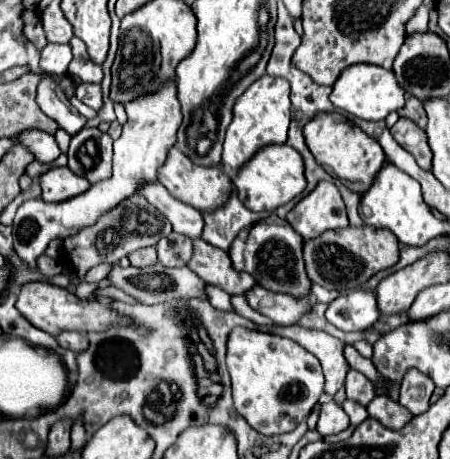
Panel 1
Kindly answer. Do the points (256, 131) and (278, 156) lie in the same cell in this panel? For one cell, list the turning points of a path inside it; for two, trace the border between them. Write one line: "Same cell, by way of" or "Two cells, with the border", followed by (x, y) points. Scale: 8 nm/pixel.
Two cells, with the border (237, 173), (247, 163), (250, 163), (250, 160), (254, 159), (254, 156), (259, 151), (262, 151), (262, 148), (271, 147), (274, 144), (287, 143)

